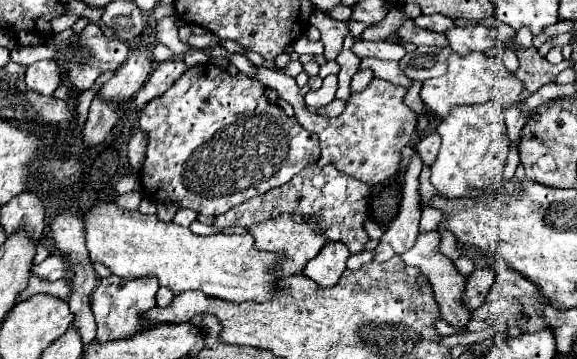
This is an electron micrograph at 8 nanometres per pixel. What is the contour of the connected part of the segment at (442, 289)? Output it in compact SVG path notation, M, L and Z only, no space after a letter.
M421 232L417 236L417 242L413 244L413 248L409 248L401 260L407 264L407 266L417 266L423 276L431 282L433 286L433 292L435 292L435 300L441 308L441 318L453 326L459 326L459 328L465 328L467 322L471 320L471 310L463 304L463 292L465 292L465 276L461 276L453 262L439 252L439 242L441 242L441 234L439 232Z

